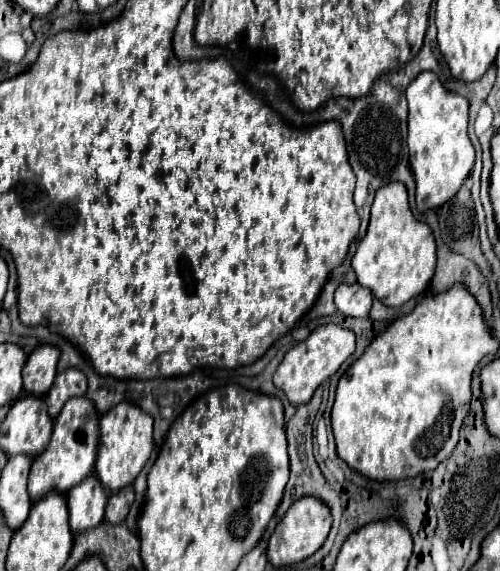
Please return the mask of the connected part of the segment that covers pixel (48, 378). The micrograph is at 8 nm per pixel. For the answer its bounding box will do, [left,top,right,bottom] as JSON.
[23,345,59,397]

